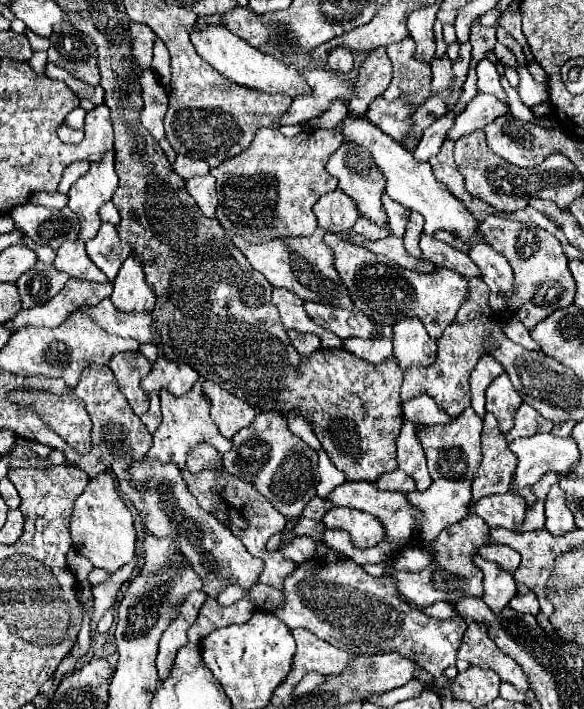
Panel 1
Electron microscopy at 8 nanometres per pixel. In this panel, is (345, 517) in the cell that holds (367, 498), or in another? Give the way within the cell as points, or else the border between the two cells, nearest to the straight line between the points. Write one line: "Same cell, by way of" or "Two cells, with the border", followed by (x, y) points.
Two cells, with the border (335, 507), (353, 508), (365, 513), (368, 512), (372, 516), (377, 516), (387, 532), (387, 539), (378, 546)

